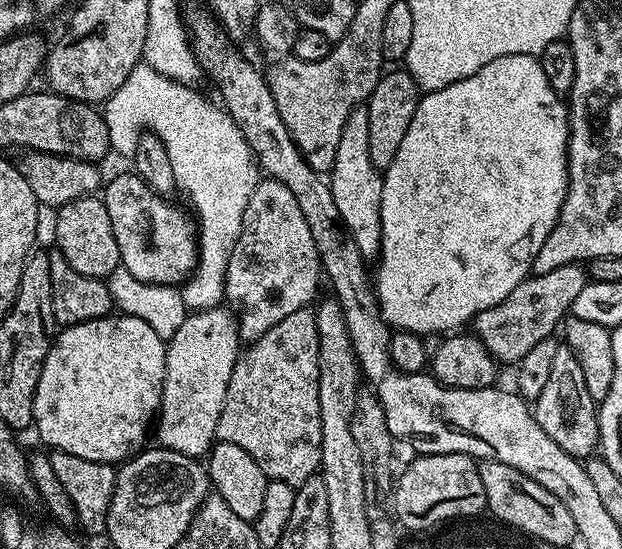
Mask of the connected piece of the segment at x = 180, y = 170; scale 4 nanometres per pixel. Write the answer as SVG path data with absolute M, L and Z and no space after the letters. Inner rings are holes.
M141 61L122 81L122 85L102 104L102 114L106 121L106 133L110 133L110 148L120 155L135 156L136 142L144 132L151 133L162 141L166 154L170 157L170 165L174 169L174 181L179 194L188 195L192 207L196 210L194 223L198 228L198 258L196 266L186 282L180 287L184 305L189 312L209 311L221 306L224 298L224 278L228 268L228 259L232 256L234 245L242 229L242 217L246 213L246 205L250 205L250 193L254 193L260 184L262 172L252 154L250 145L238 129L238 125L229 117L219 102L211 103L204 95L199 95L195 86L188 86L163 76L156 69Z

